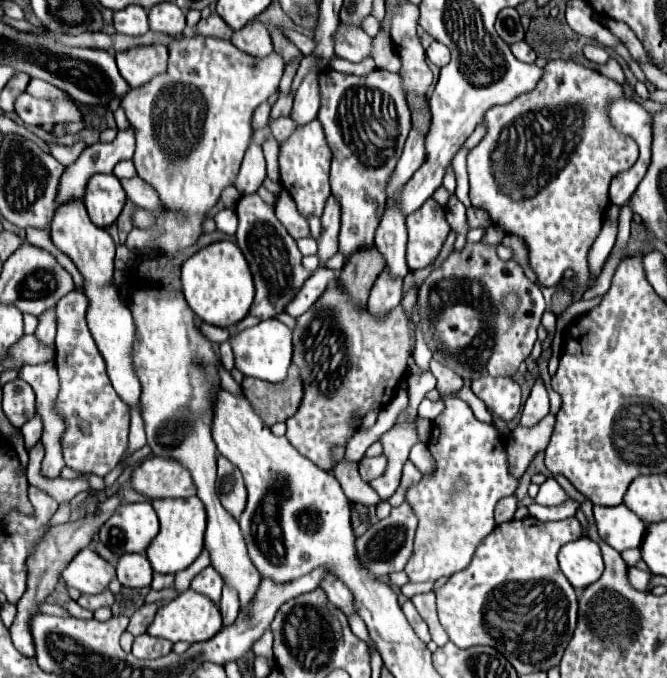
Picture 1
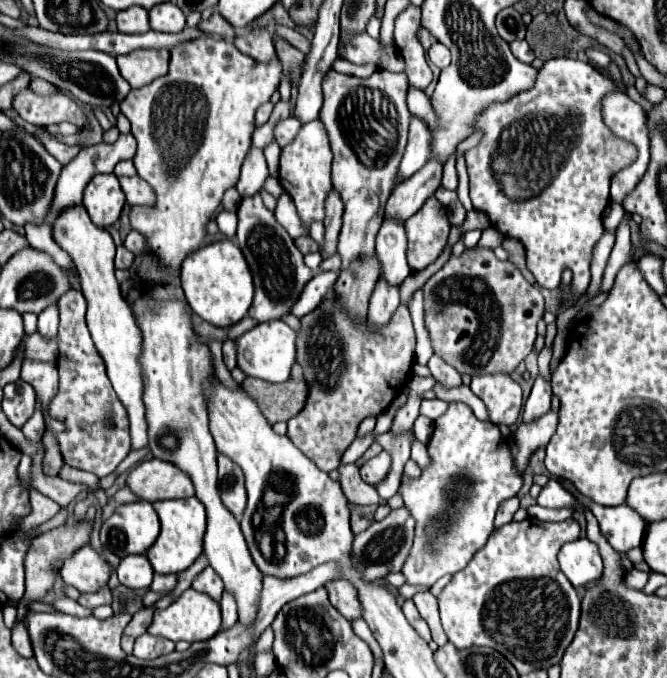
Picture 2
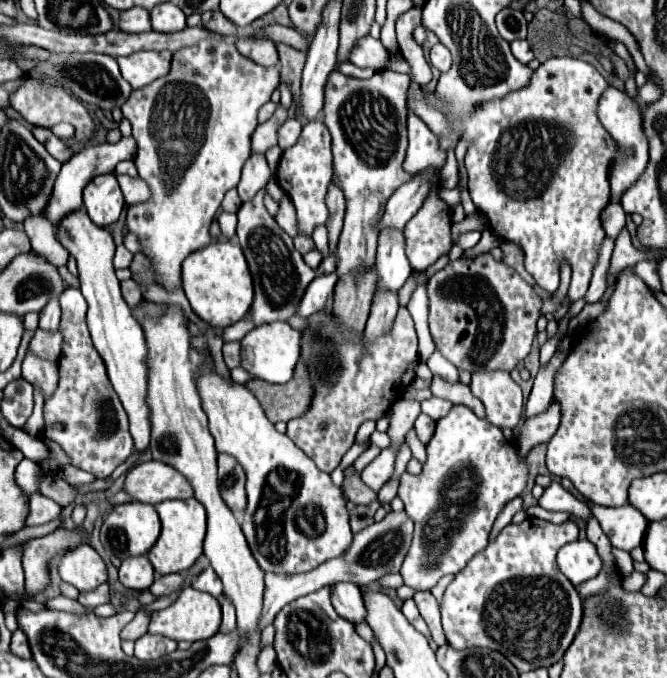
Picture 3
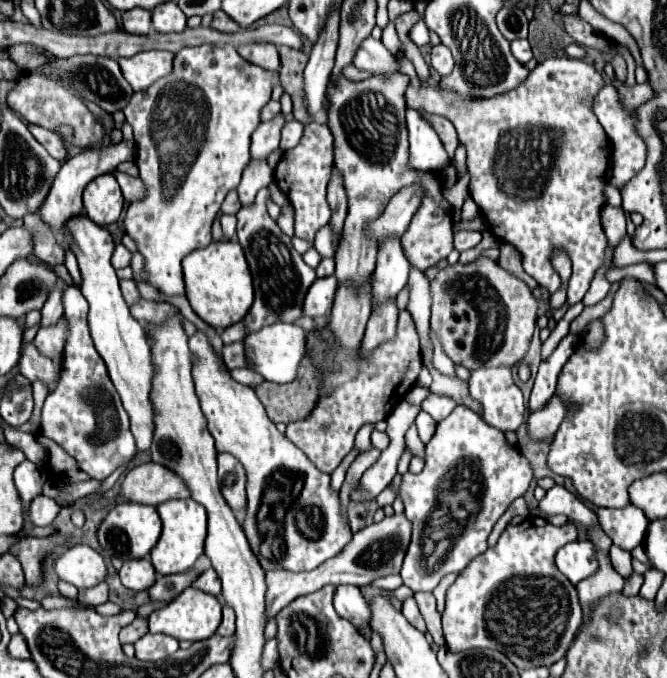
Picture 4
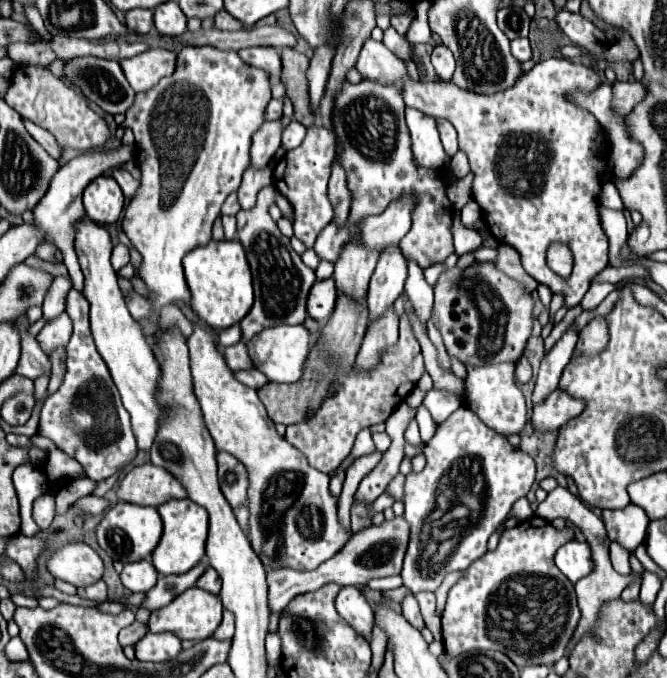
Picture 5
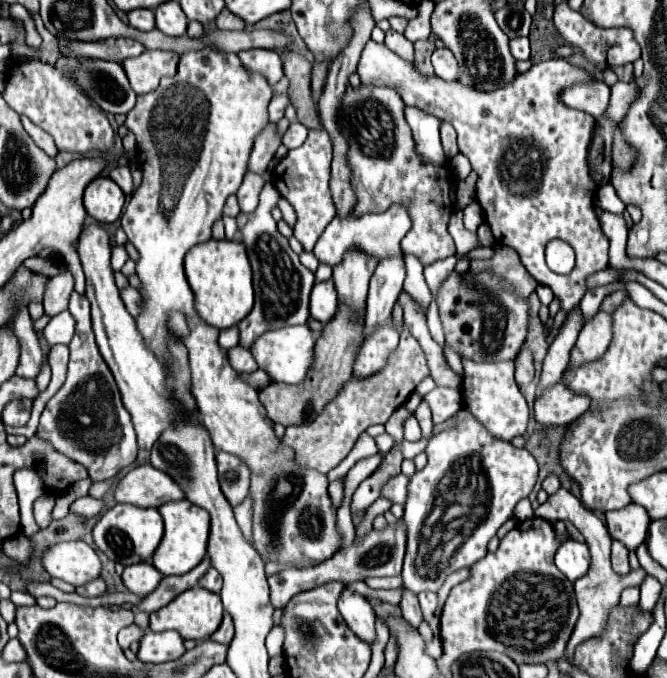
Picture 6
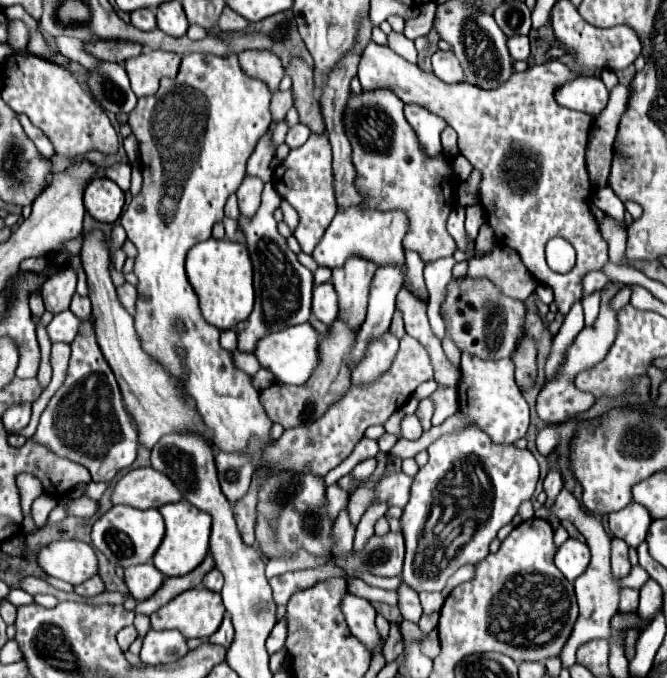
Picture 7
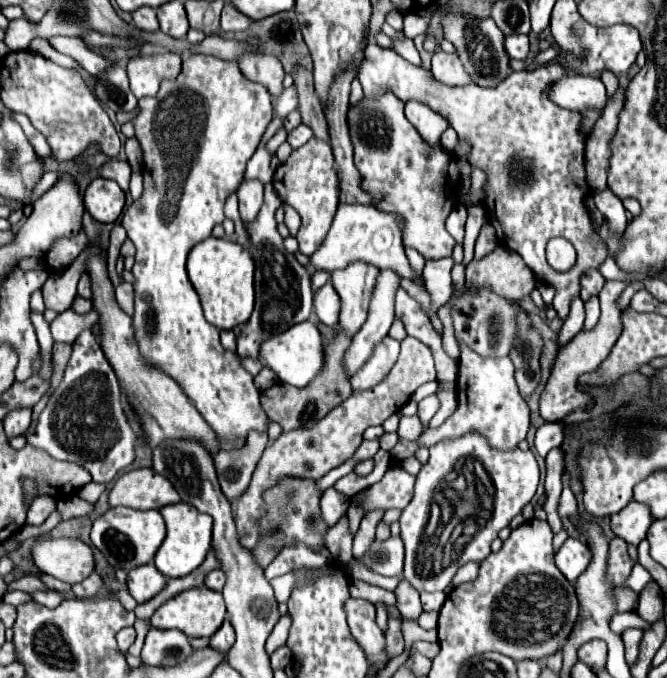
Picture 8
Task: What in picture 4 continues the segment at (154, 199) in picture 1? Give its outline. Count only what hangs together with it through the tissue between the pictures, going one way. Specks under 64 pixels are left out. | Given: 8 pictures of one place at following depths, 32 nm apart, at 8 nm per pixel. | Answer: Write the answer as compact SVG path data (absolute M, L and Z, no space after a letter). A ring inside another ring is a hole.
M114 170L114 178L118 180L118 184L122 188L122 194L128 202L134 202L144 194L144 184L142 184L140 178L132 178L130 174L118 172L118 170Z

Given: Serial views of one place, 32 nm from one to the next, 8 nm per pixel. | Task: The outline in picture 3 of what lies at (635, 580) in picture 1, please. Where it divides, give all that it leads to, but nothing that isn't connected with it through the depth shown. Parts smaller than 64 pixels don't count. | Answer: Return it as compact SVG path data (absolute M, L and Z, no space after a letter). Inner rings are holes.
M632 572L630 576L626 576L624 578L624 590L628 590L628 592L636 592L636 590L640 590L642 588L642 584L646 582L646 574L640 574L640 572Z

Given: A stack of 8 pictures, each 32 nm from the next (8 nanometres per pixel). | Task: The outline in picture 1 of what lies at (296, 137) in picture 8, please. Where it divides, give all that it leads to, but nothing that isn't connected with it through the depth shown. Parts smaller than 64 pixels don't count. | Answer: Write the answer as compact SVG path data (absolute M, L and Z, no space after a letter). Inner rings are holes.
M278 118L278 120L270 122L270 128L272 128L272 136L282 144L292 136L292 132L296 132L298 126L296 126L296 122L292 122L292 118Z

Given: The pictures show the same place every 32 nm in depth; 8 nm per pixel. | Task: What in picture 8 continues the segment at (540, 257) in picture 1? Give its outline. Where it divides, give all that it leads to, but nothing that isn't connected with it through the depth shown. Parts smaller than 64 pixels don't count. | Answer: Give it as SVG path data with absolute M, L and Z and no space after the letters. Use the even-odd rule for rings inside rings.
M368 44L358 80L368 98L380 98L380 94L392 92L404 102L416 98L428 104L448 118L460 138L470 140L472 166L488 174L486 208L490 210L488 220L496 228L498 242L518 252L534 274L560 288L556 290L552 306L566 320L570 300L580 294L578 280L582 272L598 268L604 262L606 246L596 242L596 232L584 206L588 184L584 172L584 138L578 130L582 116L548 100L548 86L562 76L566 76L566 70L554 64L512 72L492 88L478 84L444 86L428 70L408 64L394 50ZM556 236L570 240L578 252L576 264L566 272L554 270L546 260L546 244Z

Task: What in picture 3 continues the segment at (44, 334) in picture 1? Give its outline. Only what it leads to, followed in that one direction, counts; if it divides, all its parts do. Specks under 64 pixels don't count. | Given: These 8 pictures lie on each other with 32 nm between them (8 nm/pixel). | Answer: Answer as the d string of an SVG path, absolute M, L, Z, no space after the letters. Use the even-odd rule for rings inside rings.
M52 296L52 300L42 308L40 312L40 328L42 330L56 330L60 324L60 302L58 296Z

